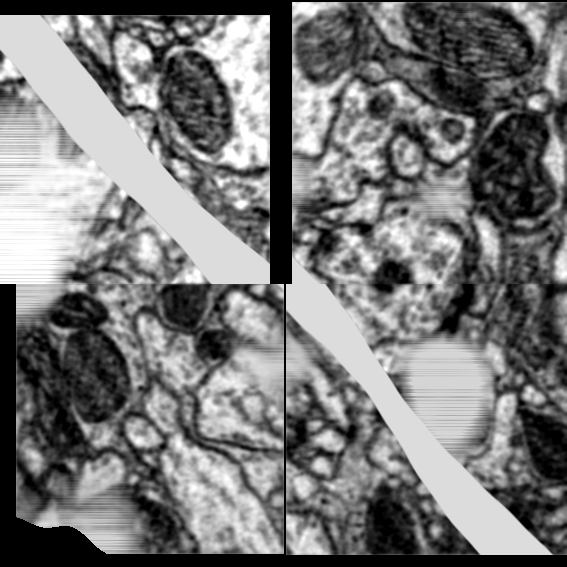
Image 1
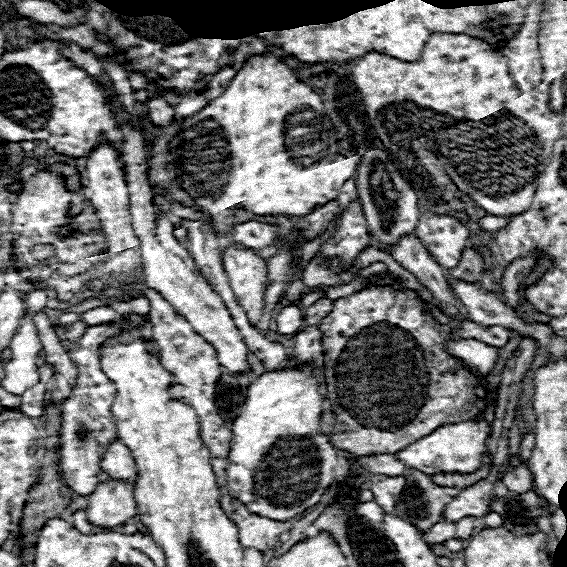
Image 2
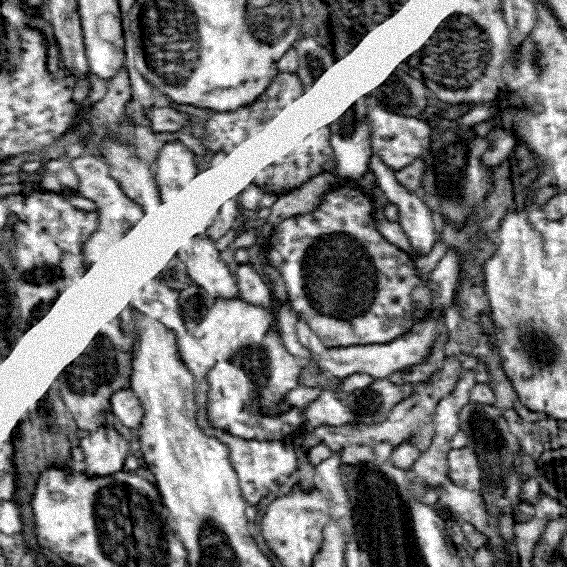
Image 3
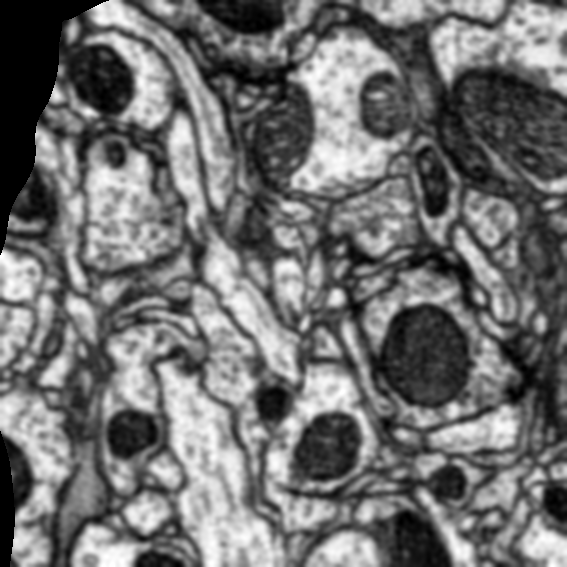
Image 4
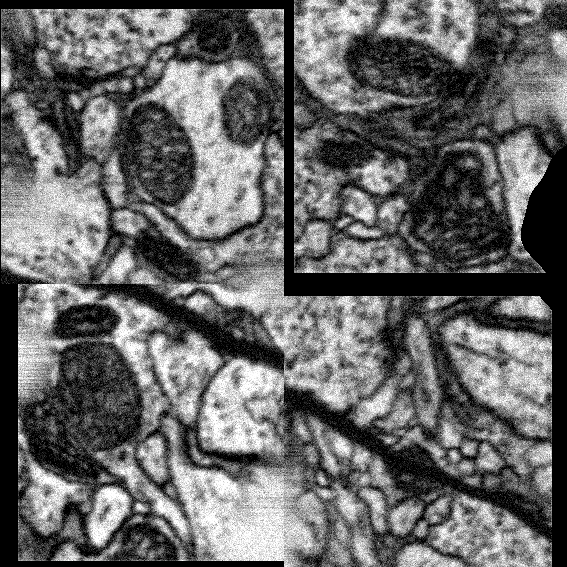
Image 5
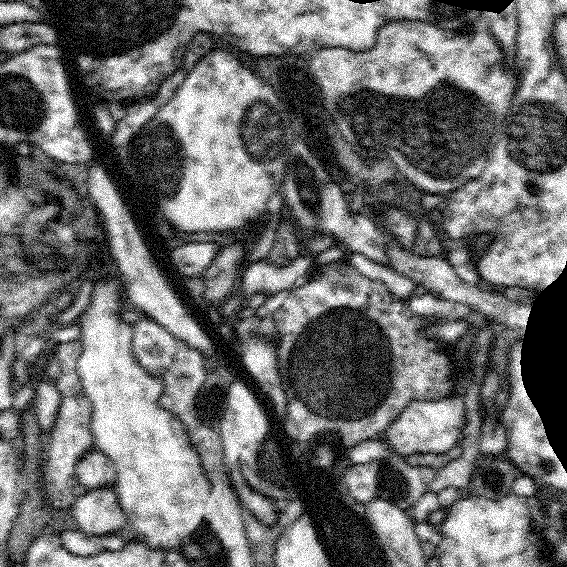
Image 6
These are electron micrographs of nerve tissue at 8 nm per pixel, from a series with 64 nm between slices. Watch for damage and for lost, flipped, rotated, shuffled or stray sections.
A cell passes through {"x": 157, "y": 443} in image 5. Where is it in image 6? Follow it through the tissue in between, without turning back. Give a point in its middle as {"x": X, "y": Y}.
{"x": 93, "y": 470}

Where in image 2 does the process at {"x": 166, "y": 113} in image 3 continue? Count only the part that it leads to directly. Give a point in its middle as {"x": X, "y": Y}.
{"x": 255, "y": 235}

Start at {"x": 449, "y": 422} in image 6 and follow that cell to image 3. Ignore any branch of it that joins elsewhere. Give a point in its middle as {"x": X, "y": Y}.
{"x": 379, "y": 360}

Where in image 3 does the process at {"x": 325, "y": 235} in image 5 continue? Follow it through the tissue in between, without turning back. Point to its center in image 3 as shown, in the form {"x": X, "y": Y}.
{"x": 304, "y": 200}

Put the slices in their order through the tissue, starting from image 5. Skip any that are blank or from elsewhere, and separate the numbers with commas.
5, 1, 3, 4, 2, 6

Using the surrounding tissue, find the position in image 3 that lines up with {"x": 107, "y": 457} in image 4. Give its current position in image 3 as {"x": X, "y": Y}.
{"x": 62, "y": 388}

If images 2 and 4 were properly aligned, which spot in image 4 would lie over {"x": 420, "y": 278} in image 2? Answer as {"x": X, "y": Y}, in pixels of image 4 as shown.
{"x": 465, "y": 260}

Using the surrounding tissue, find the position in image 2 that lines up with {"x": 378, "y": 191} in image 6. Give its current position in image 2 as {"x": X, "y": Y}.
{"x": 430, "y": 209}

